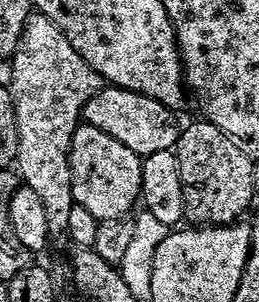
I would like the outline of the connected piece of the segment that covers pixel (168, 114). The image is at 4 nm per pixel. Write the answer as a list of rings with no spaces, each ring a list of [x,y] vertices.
[[[104,87],[96,95],[92,95],[92,99],[88,99],[82,109],[81,120],[92,127],[100,127],[100,131],[112,135],[112,139],[120,139],[124,147],[143,158],[156,151],[173,149],[180,132],[180,124],[174,117],[177,117],[175,110],[148,95],[117,87]]]

